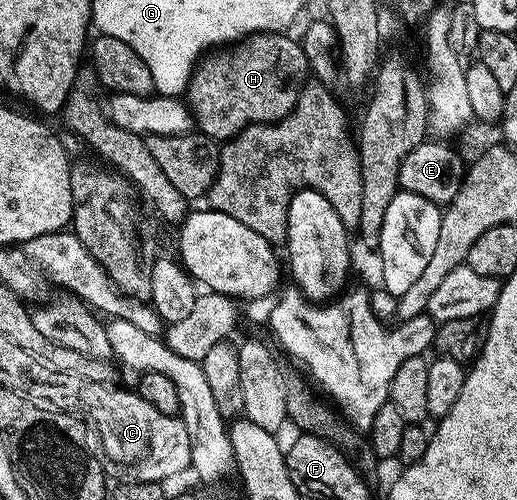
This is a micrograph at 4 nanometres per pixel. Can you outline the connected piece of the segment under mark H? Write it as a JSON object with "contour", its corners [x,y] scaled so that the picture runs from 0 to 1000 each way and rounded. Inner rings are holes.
{"contour":[[[536,62],[480,70],[435,98],[400,108],[385,124],[356,190],[389,268],[416,282],[435,282],[489,246],[540,246],[553,236],[602,156],[582,84],[557,72]]]}

